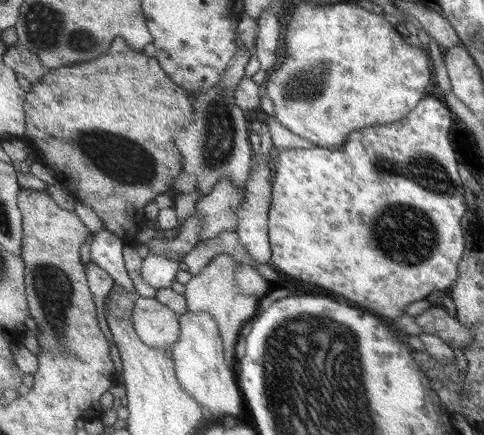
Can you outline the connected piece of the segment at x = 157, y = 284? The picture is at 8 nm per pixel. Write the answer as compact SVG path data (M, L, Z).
M149 254L140 267L140 274L144 278L146 284L150 284L152 288L162 289L170 288L176 280L178 270L183 267L178 260L170 260L166 256L156 256L156 254Z

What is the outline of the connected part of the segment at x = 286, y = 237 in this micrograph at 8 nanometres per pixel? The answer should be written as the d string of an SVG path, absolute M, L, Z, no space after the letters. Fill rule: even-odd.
M428 102L426 116L410 118L408 114L392 124L360 128L340 150L314 146L275 154L272 202L268 210L271 266L278 272L370 306L370 310L388 318L406 314L407 305L426 298L434 290L450 289L459 278L460 259L464 258L466 247L462 230L462 217L466 213L464 186L458 176L454 150L448 142L452 126L450 110L440 102ZM352 170L354 176L368 176L376 186L372 194L380 196L352 196Z

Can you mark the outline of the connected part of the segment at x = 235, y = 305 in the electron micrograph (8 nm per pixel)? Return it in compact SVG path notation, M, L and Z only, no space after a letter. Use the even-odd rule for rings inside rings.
M220 254L209 260L209 263L185 284L185 299L187 302L187 310L189 312L208 312L210 316L215 317L218 322L219 331L223 337L223 348L226 350L226 362L232 369L236 365L236 340L240 328L244 326L244 322L248 322L256 312L256 296L252 294L244 294L238 288L236 282L236 271L242 264L238 264L230 255Z

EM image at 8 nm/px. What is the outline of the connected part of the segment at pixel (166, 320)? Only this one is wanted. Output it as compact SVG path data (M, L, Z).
M135 297L133 320L140 340L152 349L167 351L180 339L180 314L155 298Z

